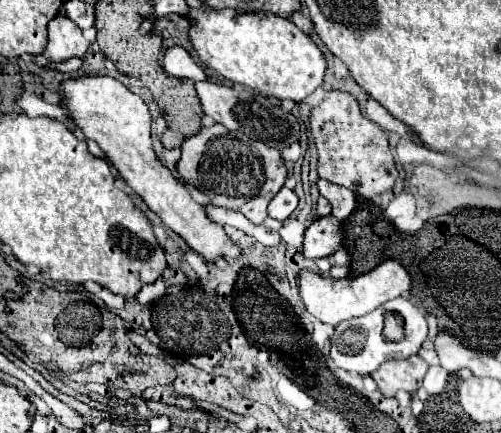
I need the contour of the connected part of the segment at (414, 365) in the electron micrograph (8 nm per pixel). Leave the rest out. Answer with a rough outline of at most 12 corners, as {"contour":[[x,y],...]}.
{"contour":[[419,355],[385,361],[371,377],[393,397],[421,387],[427,363]]}

